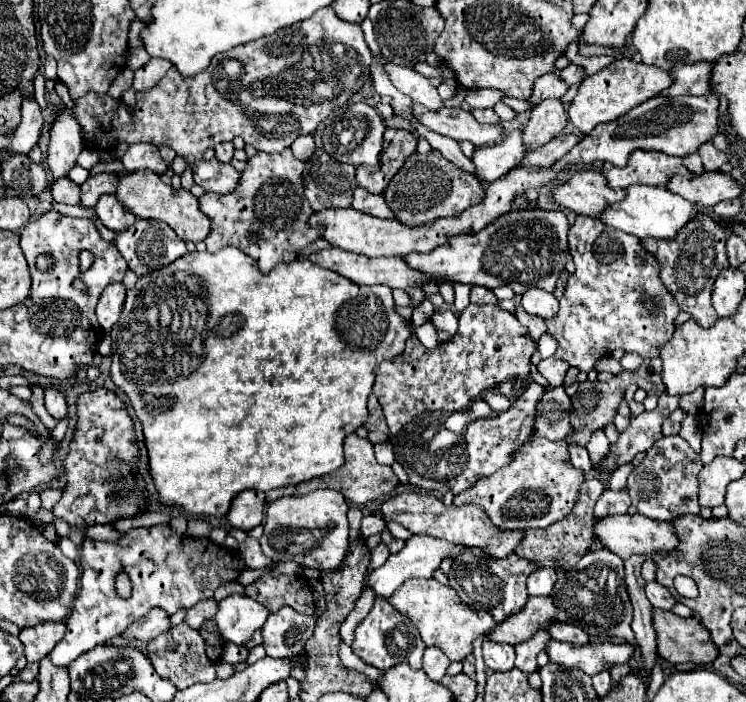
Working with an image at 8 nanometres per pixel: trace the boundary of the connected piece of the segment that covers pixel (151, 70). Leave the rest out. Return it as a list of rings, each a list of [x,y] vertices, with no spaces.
[[[150,58],[148,64],[144,64],[140,70],[134,72],[134,88],[136,90],[150,90],[154,88],[164,74],[170,70],[170,62],[168,60],[158,60],[158,58]]]

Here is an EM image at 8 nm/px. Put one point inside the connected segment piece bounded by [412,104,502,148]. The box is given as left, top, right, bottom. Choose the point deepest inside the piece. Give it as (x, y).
(459, 125)

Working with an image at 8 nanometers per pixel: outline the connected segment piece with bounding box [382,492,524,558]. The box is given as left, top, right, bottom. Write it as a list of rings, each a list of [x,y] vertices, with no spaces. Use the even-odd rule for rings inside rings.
[[[404,492],[404,494],[398,494],[390,500],[386,500],[382,504],[382,516],[388,522],[390,520],[398,522],[412,534],[428,534],[428,536],[442,538],[442,540],[448,540],[454,544],[478,546],[496,558],[506,558],[508,554],[512,554],[524,534],[522,530],[504,532],[504,530],[496,528],[490,522],[490,518],[486,516],[486,512],[482,512],[482,508],[478,508],[478,506],[460,506],[460,508],[444,506],[440,498],[434,498],[428,494],[418,494],[418,492]]]

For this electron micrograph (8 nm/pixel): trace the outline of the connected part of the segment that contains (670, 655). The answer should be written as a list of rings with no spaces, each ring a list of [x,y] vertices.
[[[652,608],[652,626],[656,630],[658,656],[670,664],[712,664],[718,656],[710,634],[694,616],[680,618],[672,612]]]

